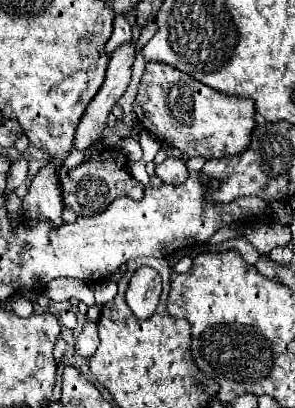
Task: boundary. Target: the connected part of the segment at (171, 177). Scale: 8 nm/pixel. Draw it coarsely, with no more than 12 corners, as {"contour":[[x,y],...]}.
{"contour":[[168,157],[156,165],[156,175],[170,185],[188,177],[186,163]]}

